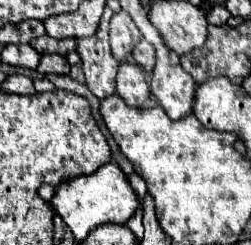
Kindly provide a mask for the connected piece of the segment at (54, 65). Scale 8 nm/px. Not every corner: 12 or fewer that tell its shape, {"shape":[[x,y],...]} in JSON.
{"shape":[[42,55],[36,71],[68,75],[70,65],[62,55]]}

